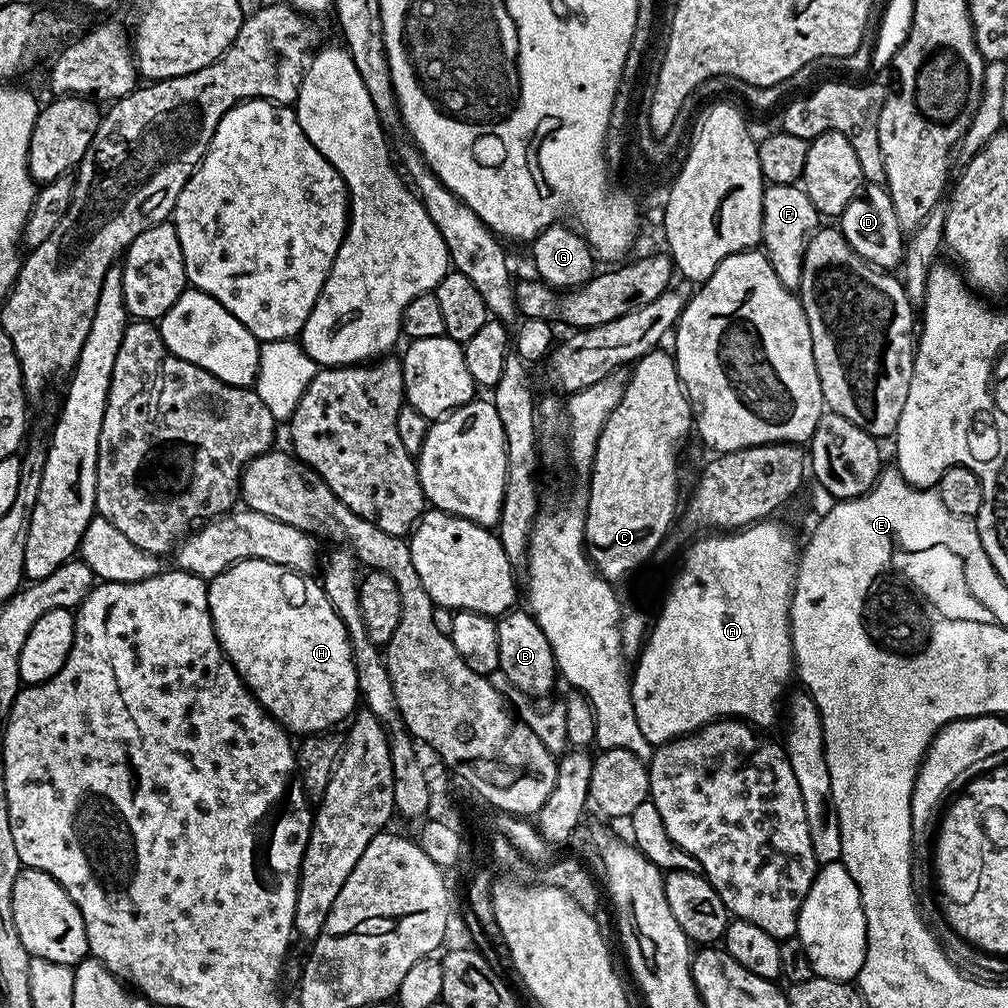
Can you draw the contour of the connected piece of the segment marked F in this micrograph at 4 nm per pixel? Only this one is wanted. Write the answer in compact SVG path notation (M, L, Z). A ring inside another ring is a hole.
M768 184L764 189L762 202L762 226L762 251L774 274L778 274L778 282L782 282L782 286L787 288L799 289L804 273L804 257L808 250L808 237L818 227L818 213L814 202L810 202L803 187L796 184Z

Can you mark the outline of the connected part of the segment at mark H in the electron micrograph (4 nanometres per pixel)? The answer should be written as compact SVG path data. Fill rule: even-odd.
M239 560L232 567L212 577L208 585L208 605L212 611L212 625L224 655L236 667L236 672L239 673L241 679L247 684L248 689L251 690L260 705L267 710L277 724L283 726L292 734L295 734L295 732L300 732L299 734L315 734L335 729L337 727L335 724L342 723L344 719L345 723L357 711L358 701L361 699L356 663L352 657L352 642L348 638L346 626L330 602L330 598L324 593L323 583L319 579L312 579L316 578L309 578L303 572L286 570L274 562Z

